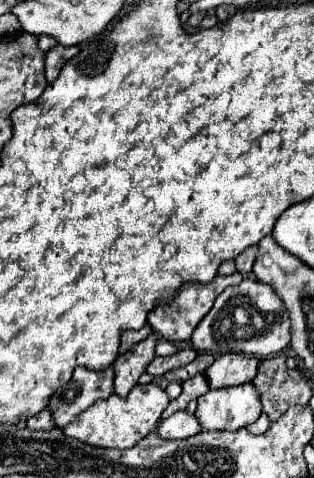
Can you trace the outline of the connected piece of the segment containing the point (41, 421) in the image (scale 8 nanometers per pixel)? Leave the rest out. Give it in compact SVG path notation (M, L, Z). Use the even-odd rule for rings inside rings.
M42 410L38 414L34 414L34 418L28 420L28 428L30 430L46 430L46 428L52 428L54 422L52 422L52 416L48 410Z

